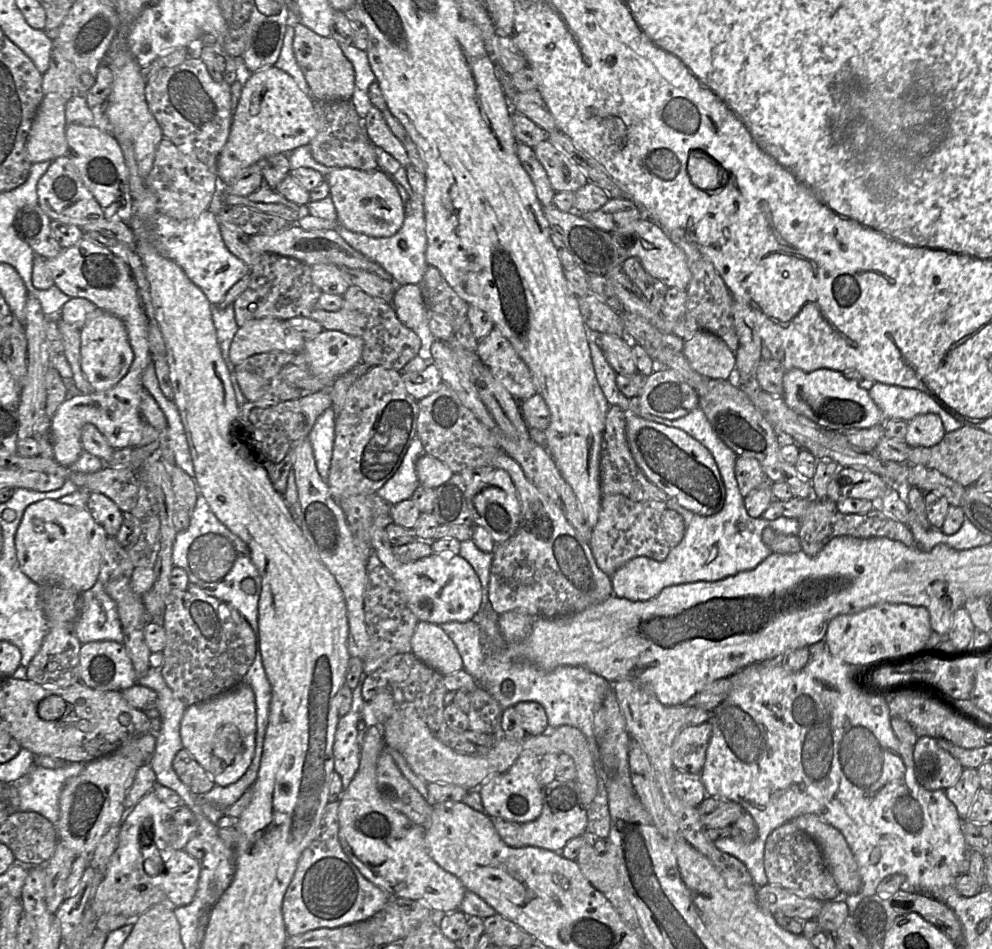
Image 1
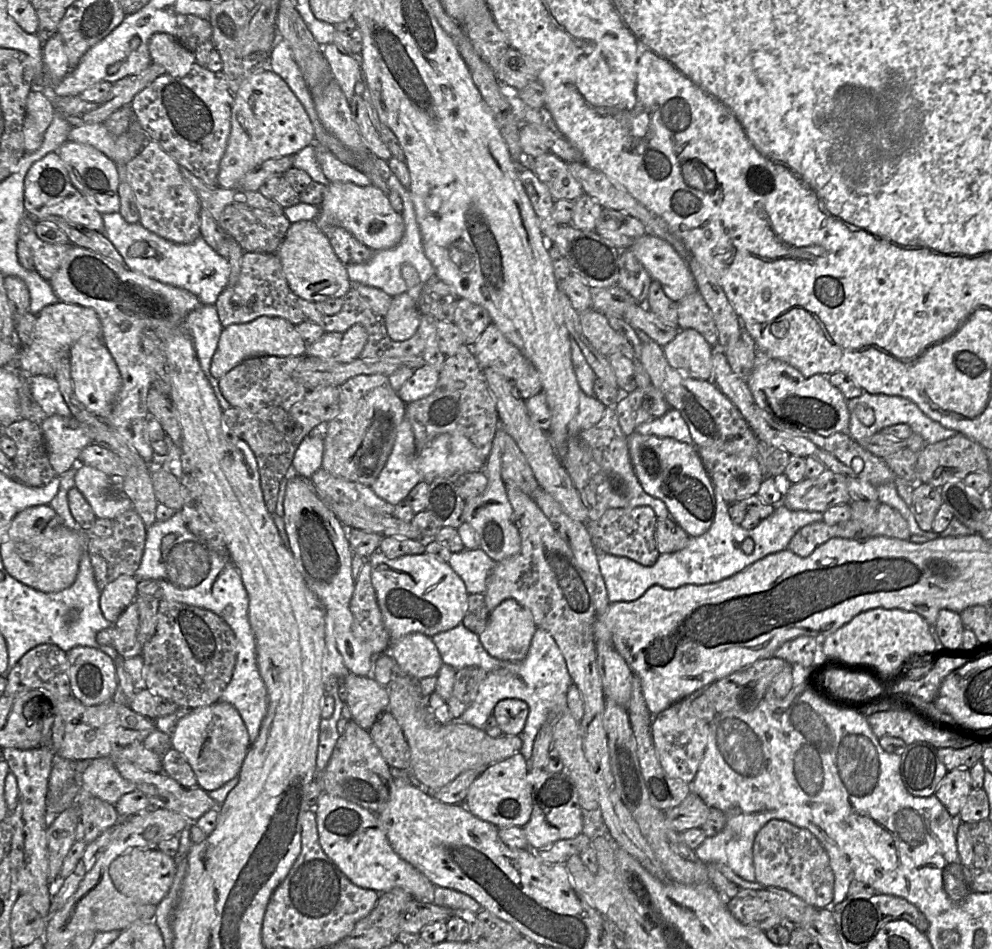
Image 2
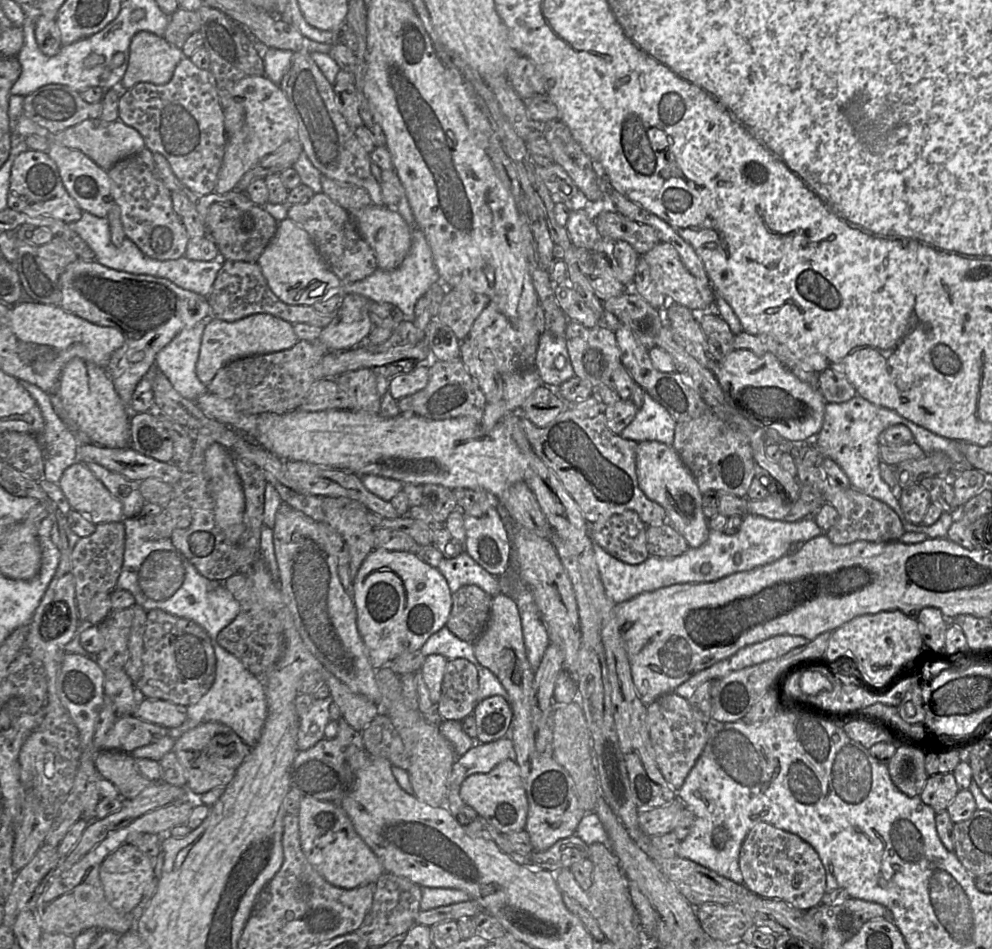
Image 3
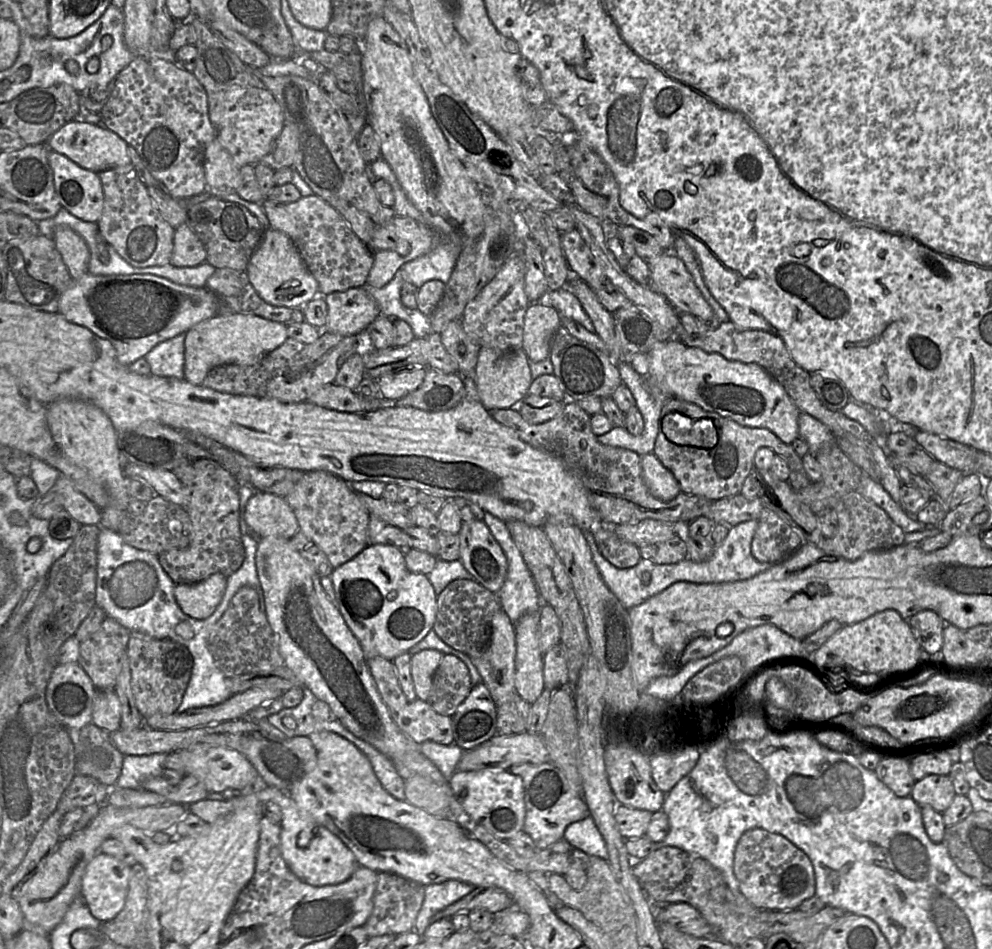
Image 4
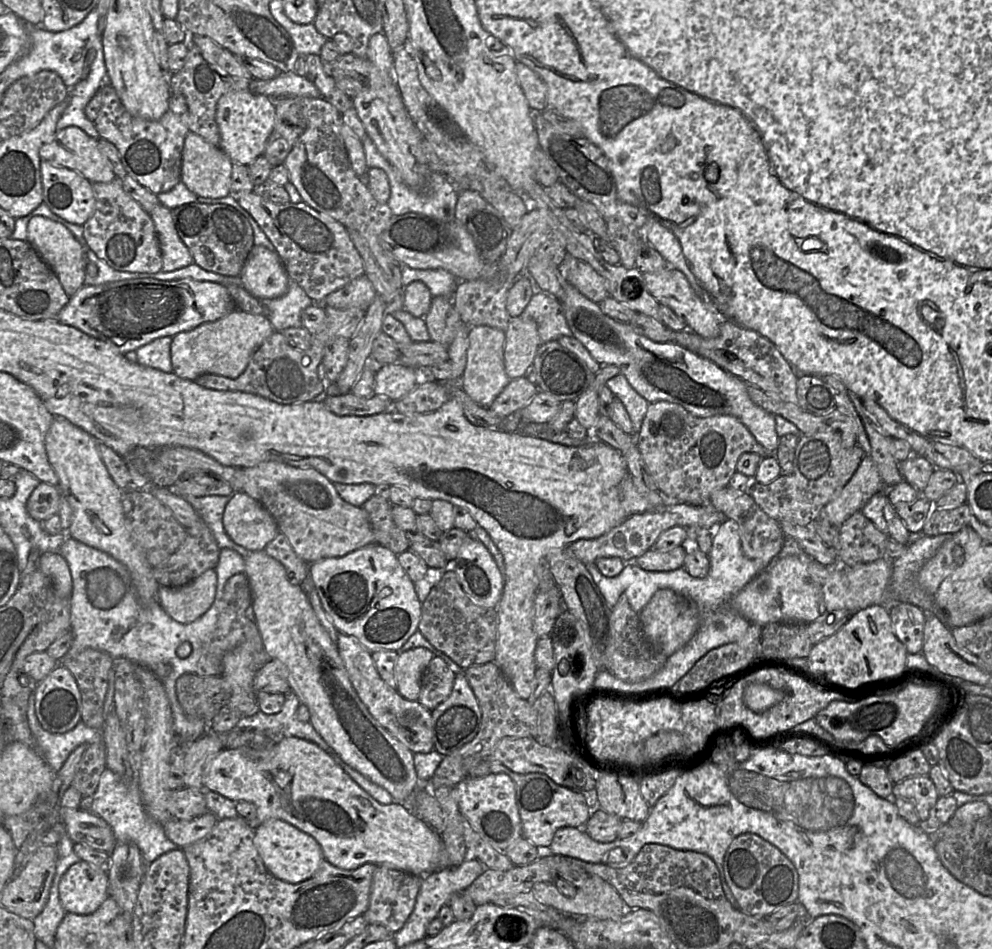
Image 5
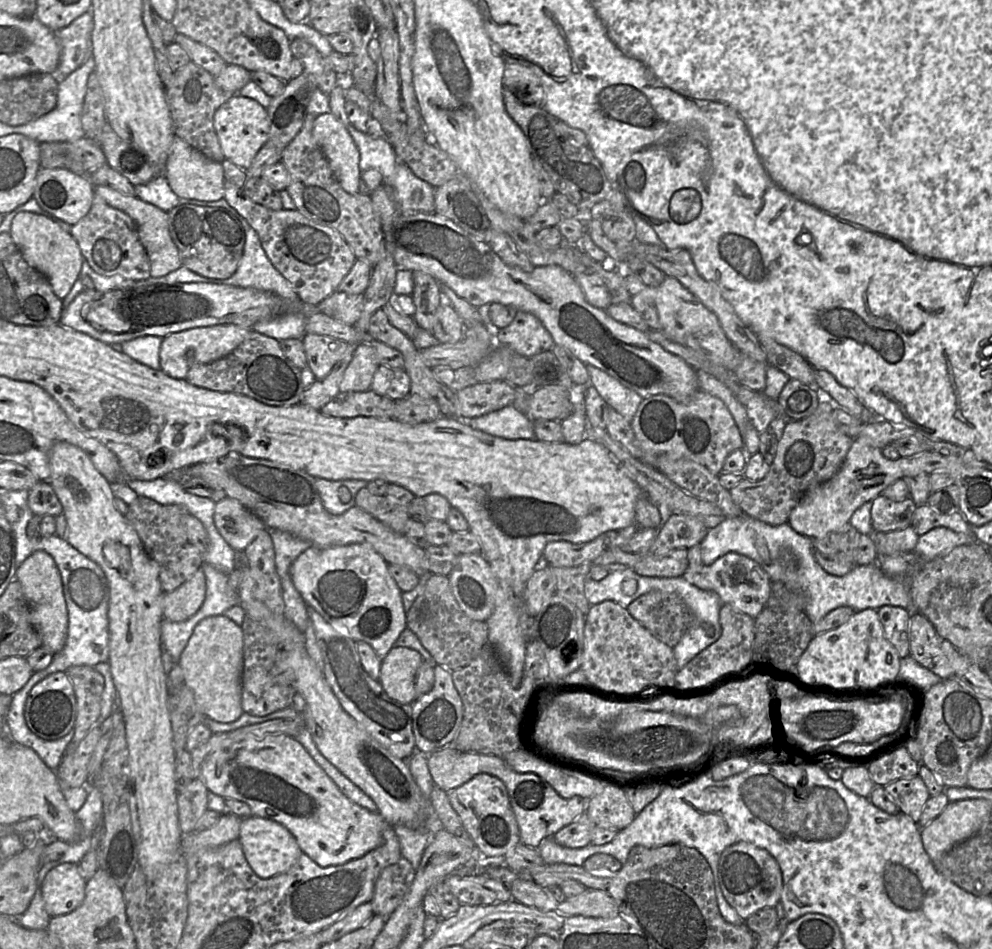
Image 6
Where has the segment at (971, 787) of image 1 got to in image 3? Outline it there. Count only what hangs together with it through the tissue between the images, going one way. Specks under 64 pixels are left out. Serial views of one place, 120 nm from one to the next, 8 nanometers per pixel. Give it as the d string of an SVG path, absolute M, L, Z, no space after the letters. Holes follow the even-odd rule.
M941 773L929 776L919 797L939 813L947 810L958 792L953 773Z

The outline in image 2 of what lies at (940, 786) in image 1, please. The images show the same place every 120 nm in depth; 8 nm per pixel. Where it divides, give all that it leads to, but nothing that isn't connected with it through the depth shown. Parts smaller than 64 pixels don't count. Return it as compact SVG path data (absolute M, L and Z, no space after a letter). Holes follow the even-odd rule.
M925 742L907 745L901 756L900 774L907 791L915 797L934 795L948 773L939 761L937 749Z

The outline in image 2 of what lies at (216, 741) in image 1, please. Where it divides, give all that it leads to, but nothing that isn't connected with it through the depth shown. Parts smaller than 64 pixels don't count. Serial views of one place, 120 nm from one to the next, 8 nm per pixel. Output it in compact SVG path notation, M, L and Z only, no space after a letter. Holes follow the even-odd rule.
M220 700L192 709L179 719L171 737L172 748L185 757L196 775L197 786L207 792L222 787L239 775L251 745L248 730L238 710Z

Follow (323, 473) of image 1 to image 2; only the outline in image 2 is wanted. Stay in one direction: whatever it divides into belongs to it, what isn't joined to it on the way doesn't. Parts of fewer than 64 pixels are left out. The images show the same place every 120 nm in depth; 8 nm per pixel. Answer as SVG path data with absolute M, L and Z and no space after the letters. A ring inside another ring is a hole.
M322 429L308 435L297 448L292 461L294 473L310 479L322 467L323 455L324 435Z

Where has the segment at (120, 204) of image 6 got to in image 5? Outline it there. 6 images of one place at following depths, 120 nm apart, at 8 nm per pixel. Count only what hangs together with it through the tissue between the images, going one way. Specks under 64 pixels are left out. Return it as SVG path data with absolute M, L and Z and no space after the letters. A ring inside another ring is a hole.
M159 204L148 213L162 253L162 271L170 272L192 264L193 257L177 233L172 210Z

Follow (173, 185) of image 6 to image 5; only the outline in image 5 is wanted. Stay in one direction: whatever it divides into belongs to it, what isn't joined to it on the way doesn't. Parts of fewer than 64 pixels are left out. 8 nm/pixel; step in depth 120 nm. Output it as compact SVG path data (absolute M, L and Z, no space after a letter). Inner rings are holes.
M189 132L182 151L181 182L200 197L221 198L232 194L232 160L222 151Z

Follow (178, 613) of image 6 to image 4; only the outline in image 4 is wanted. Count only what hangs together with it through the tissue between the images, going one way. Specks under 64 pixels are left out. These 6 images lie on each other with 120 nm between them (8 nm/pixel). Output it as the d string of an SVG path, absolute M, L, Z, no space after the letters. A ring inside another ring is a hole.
M215 573L196 583L176 585L174 594L181 610L197 620L208 618L223 599L227 577Z

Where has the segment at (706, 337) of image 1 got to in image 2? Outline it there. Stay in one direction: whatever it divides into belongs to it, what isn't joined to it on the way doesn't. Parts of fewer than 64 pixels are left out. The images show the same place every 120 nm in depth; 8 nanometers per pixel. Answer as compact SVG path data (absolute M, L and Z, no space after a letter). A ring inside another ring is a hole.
M679 330L674 339L663 346L669 365L693 379L712 381L714 348L696 330Z

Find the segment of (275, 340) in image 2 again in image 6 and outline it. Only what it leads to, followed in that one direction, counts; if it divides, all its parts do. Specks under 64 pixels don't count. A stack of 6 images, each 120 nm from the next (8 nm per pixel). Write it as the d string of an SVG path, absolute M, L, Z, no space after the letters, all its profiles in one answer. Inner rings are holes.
M217 324L190 328L167 335L162 339L160 369L170 377L185 379L193 363L207 364L230 354L245 339L252 328L235 324Z

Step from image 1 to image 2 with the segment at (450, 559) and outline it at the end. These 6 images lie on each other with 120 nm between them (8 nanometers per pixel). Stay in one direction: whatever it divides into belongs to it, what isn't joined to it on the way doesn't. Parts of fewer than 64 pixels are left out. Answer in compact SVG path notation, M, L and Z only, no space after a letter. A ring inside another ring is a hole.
M379 550L369 561L372 585L391 643L416 632L432 638L461 624L469 593L448 562L427 553L389 558Z

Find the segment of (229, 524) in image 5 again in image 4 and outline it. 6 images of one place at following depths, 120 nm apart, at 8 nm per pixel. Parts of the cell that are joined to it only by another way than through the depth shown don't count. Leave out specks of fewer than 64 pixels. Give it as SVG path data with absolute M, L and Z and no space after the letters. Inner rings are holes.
M254 492L242 509L249 533L265 537L291 538L299 531L296 515L285 497L267 492Z

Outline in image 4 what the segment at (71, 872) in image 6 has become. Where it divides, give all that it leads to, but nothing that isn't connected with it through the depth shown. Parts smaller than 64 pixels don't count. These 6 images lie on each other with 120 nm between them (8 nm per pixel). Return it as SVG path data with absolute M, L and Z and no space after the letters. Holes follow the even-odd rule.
M98 853L86 867L80 898L91 914L103 923L114 919L125 905L131 864Z

